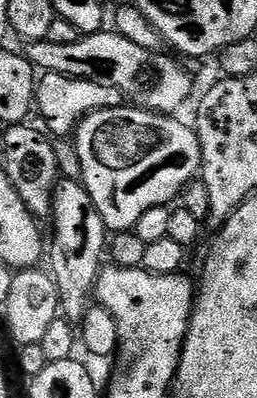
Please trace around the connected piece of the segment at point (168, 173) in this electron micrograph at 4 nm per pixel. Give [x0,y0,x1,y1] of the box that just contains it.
[74,107,200,233]

